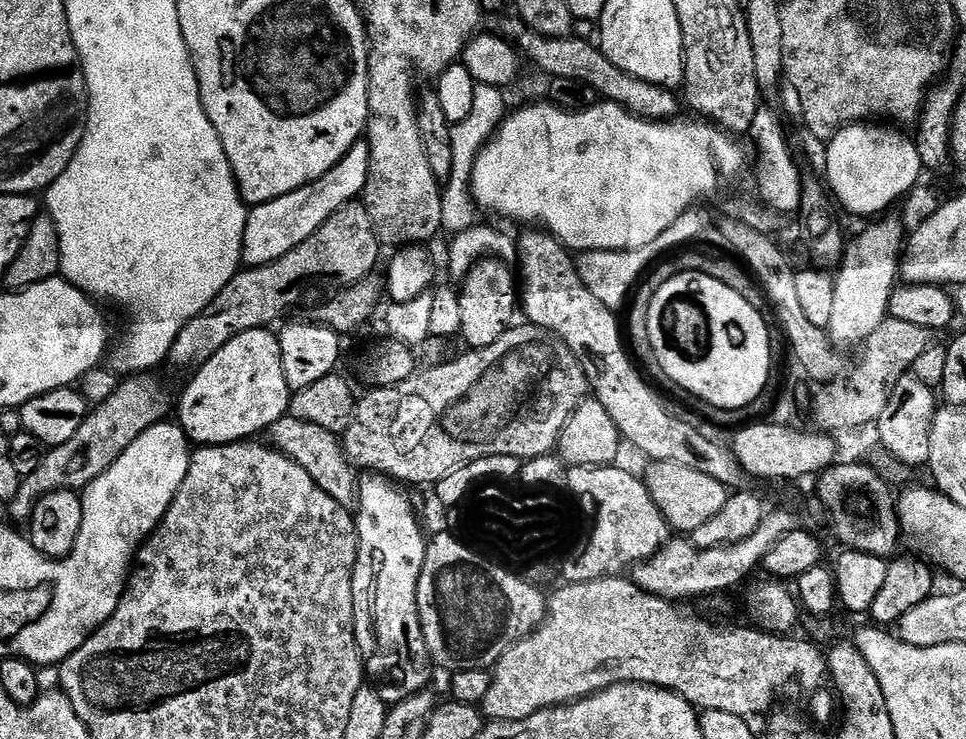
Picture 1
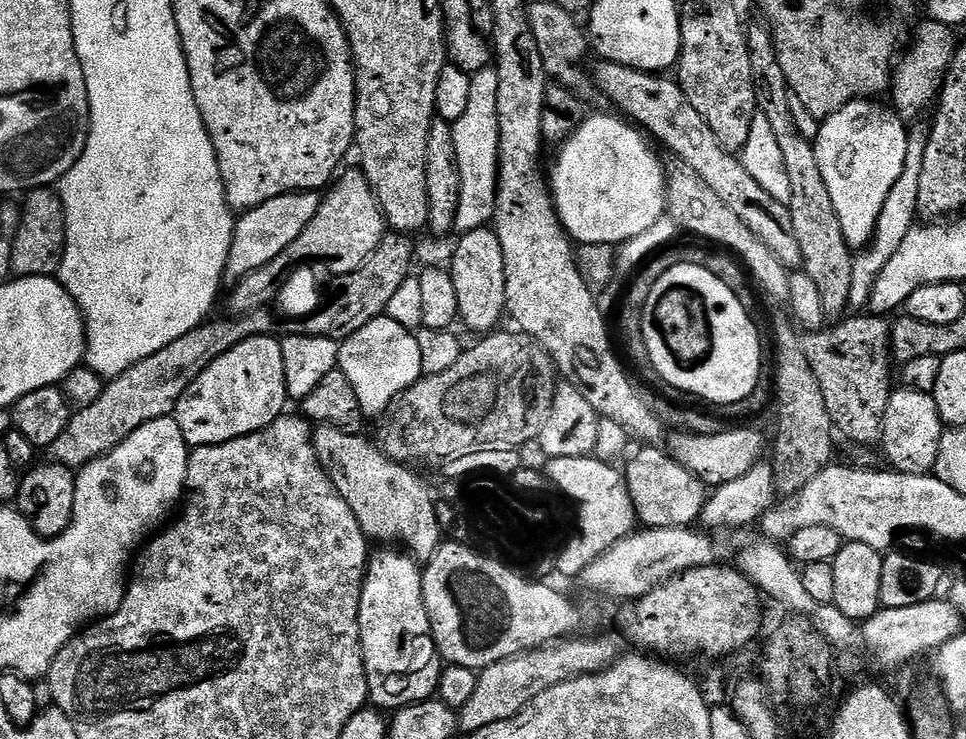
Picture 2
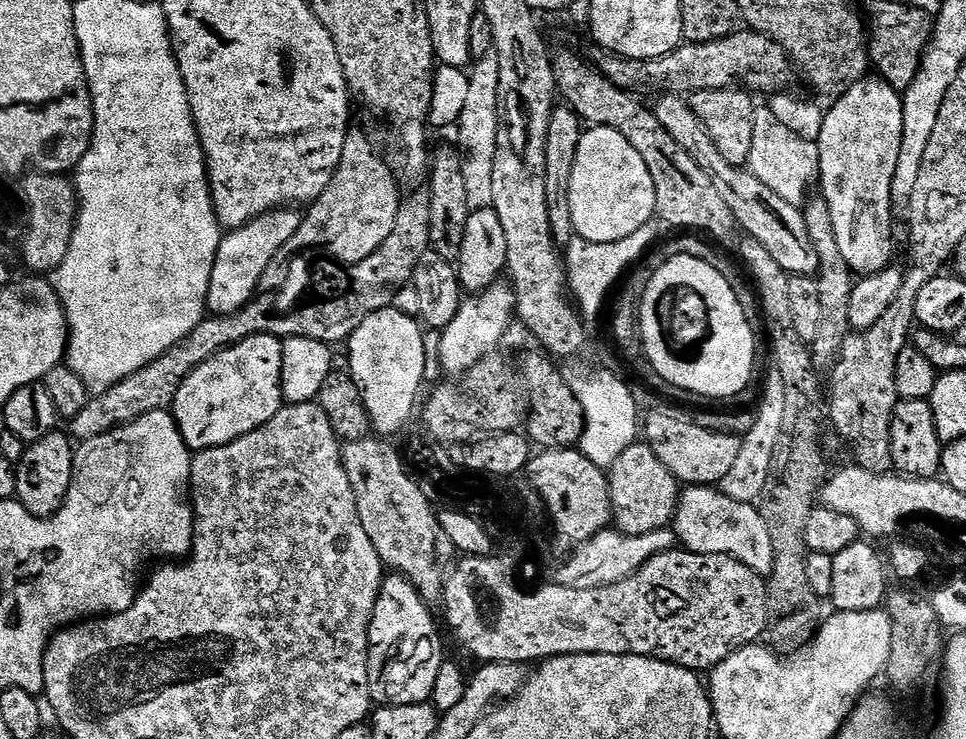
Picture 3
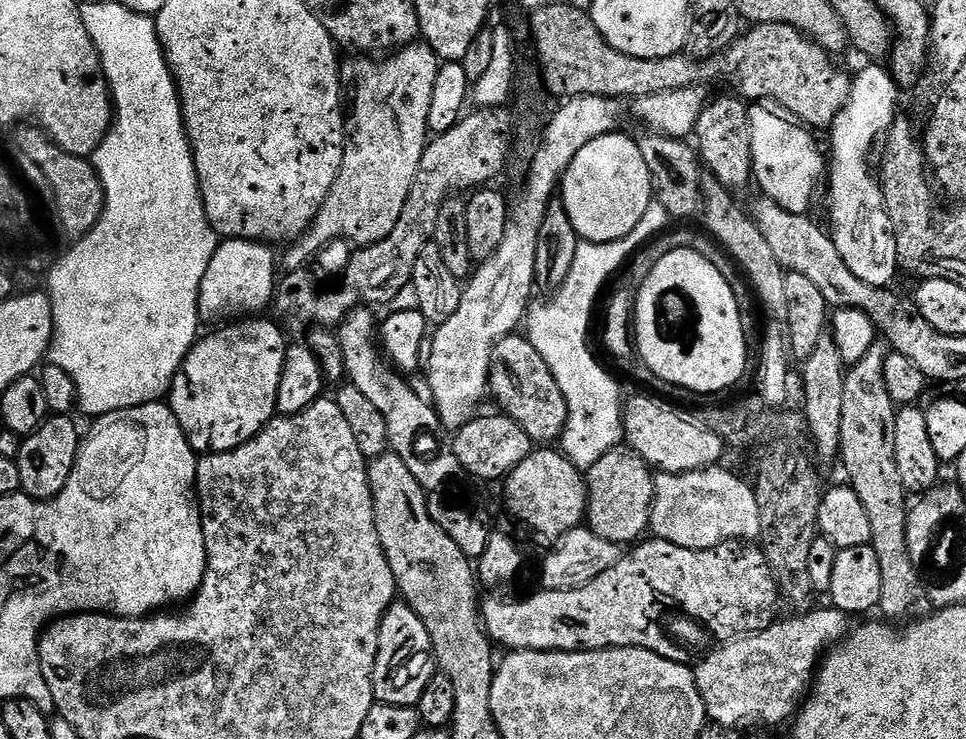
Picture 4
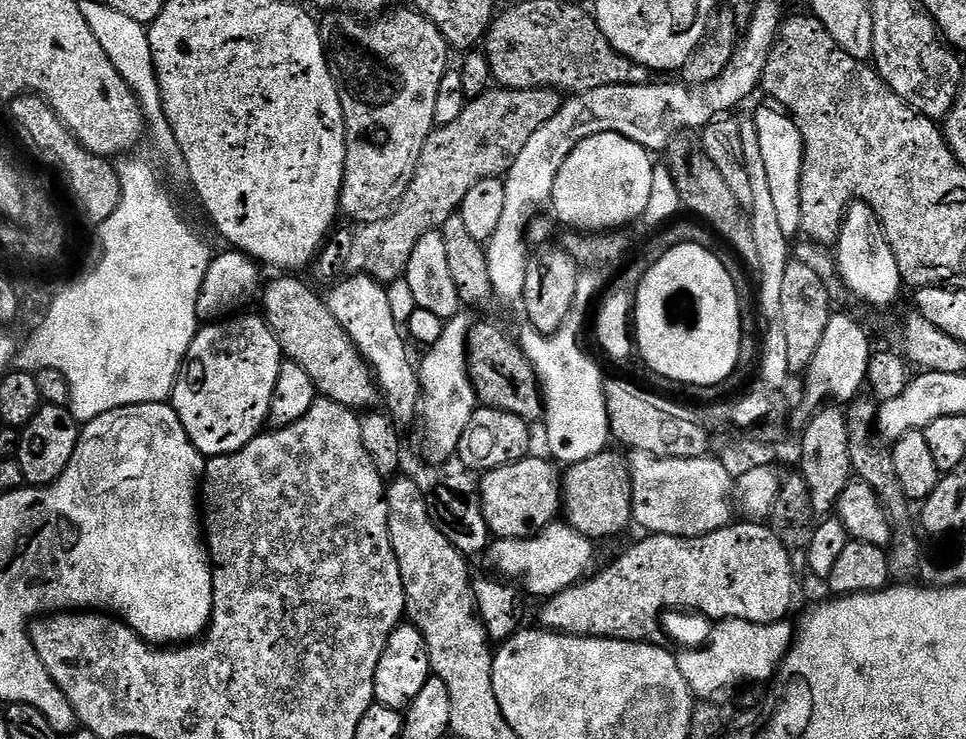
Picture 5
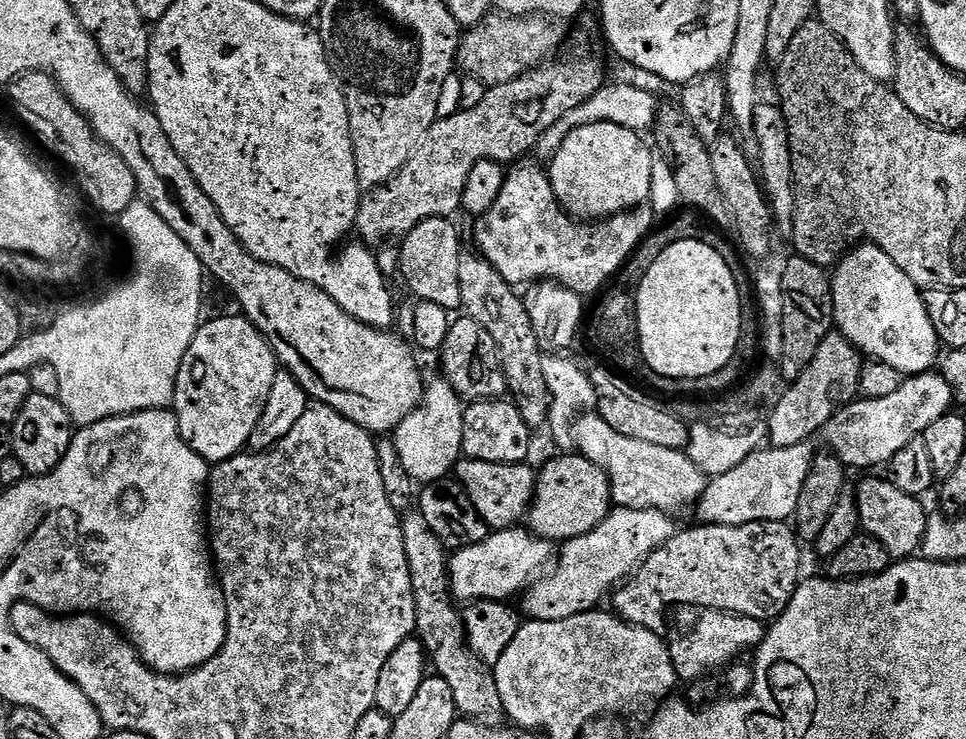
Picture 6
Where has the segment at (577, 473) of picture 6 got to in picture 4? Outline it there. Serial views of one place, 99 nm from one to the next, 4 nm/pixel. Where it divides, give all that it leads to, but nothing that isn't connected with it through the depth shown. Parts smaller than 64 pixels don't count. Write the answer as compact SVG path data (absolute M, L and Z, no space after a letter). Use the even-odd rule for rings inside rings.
M618 446L602 454L602 458L598 458L598 462L594 462L594 466L587 469L586 479L588 529L598 534L598 538L606 538L606 542L614 542L621 546L635 545L649 531L648 523L656 493L653 469L648 467L648 463L633 448Z

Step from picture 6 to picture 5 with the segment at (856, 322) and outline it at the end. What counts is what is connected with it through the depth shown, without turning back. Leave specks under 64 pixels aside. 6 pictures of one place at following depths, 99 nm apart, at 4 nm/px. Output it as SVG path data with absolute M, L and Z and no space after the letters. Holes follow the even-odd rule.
M853 202L848 205L834 255L840 269L840 277L844 279L844 287L851 295L853 292L858 299L865 300L876 308L884 308L899 298L902 281L896 255L884 237L884 228L879 218L869 204Z

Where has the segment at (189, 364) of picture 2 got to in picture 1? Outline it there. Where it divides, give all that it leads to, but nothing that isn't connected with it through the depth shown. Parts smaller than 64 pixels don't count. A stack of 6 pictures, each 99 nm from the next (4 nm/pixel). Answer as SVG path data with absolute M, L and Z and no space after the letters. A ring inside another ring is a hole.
M132 374L121 379L118 390L106 398L106 402L95 405L88 416L78 426L78 430L62 446L48 448L34 474L23 477L18 486L18 494L7 505L13 521L27 522L32 518L32 511L38 500L46 494L57 492L63 488L83 490L94 478L98 478L150 426L161 423L168 412L168 396L160 389L160 380L156 374Z

